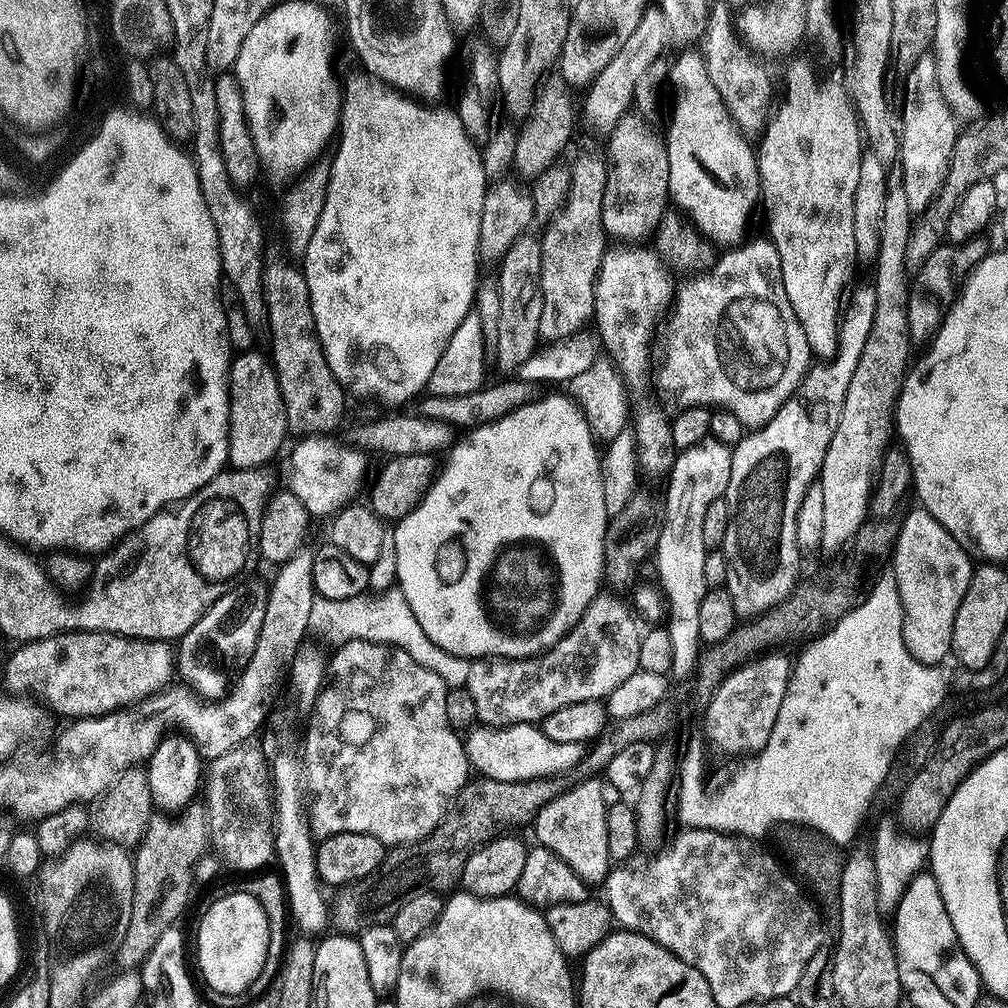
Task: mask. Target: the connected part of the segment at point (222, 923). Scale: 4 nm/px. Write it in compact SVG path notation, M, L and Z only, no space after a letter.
M239 890L228 892L225 896L220 896L204 913L200 916L200 925L196 928L196 964L200 967L200 976L217 992L220 996L240 996L243 992L247 993L251 989L254 981L262 974L262 966L266 966L266 958L268 957L268 947L270 946L270 926L264 919L266 918L266 910L262 910L262 906L258 902L258 898L254 898L250 894Z

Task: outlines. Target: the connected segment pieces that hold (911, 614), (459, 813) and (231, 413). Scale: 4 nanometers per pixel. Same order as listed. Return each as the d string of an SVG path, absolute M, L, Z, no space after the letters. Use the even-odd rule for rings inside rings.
M919 506L913 508L895 533L890 571L896 576L904 611L906 650L918 662L940 666L952 651L954 614L962 606L962 594L970 586L974 564L962 545L929 512Z
M636 714L631 718L612 720L605 727L604 733L587 745L586 751L572 768L558 774L557 776L543 776L533 780L523 780L522 782L498 782L497 780L486 780L483 778L469 779L468 783L456 799L452 802L452 807L442 818L442 822L425 840L419 840L416 844L407 846L396 846L385 855L380 869L374 874L370 874L364 880L356 884L350 884L339 889L340 897L331 905L330 920L333 925L337 924L339 931L344 934L356 934L365 928L375 924L386 924L391 922L394 914L408 901L411 896L419 892L439 892L448 894L460 883L462 866L466 866L466 858L474 854L474 850L487 840L493 840L496 836L505 835L512 830L520 830L523 824L531 825L535 821L538 810L546 806L546 802L554 802L558 794L566 794L574 786L581 784L583 780L590 780L599 777L610 766L610 761L615 758L621 750L626 750L626 746L634 746L634 742L646 742L656 744L663 741L668 733L664 730L664 720L636 720Z
M256 351L236 352L228 366L228 464L233 469L268 466L289 435L276 370L265 353Z

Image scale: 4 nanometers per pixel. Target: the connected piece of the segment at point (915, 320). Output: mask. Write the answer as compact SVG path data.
M978 235L972 240L967 240L965 244L945 242L915 269L910 280L906 310L908 335L913 341L927 342L939 330L940 323L944 321L945 311L952 307L957 298L958 285L975 270L978 262L988 257L990 245L984 239L983 235Z

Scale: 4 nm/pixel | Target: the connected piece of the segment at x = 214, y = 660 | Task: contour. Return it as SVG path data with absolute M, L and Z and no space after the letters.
M248 578L236 585L218 602L190 626L185 636L180 637L174 652L174 668L179 679L196 691L197 696L205 700L218 701L230 691L228 671L237 664L237 669L244 669L249 658L254 654L256 643L262 630L262 618L266 618L269 585L260 580Z

